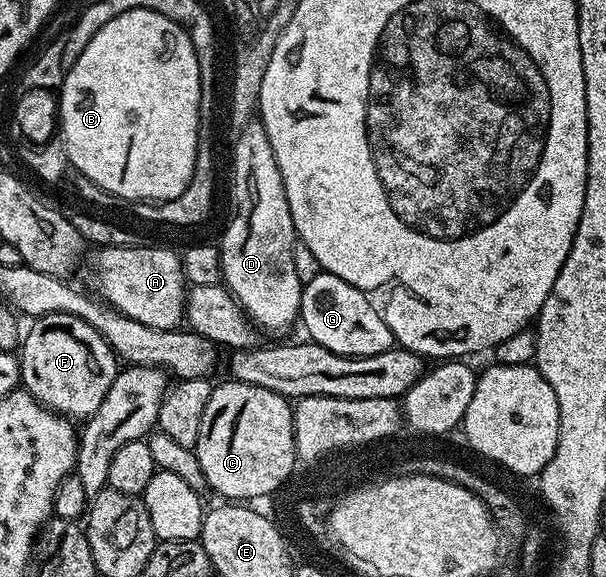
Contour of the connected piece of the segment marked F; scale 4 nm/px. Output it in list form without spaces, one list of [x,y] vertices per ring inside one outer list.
[[[54,312],[35,319],[31,325],[18,347],[23,389],[29,390],[42,406],[69,420],[91,418],[117,376],[116,355],[102,335],[78,316]]]

